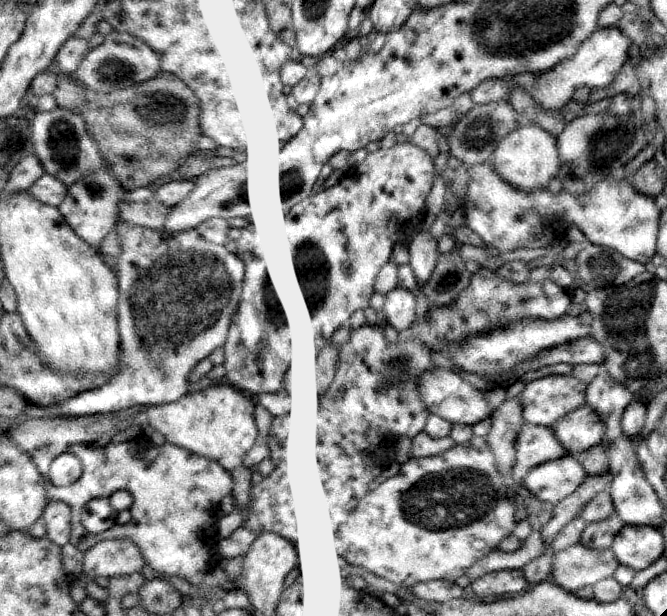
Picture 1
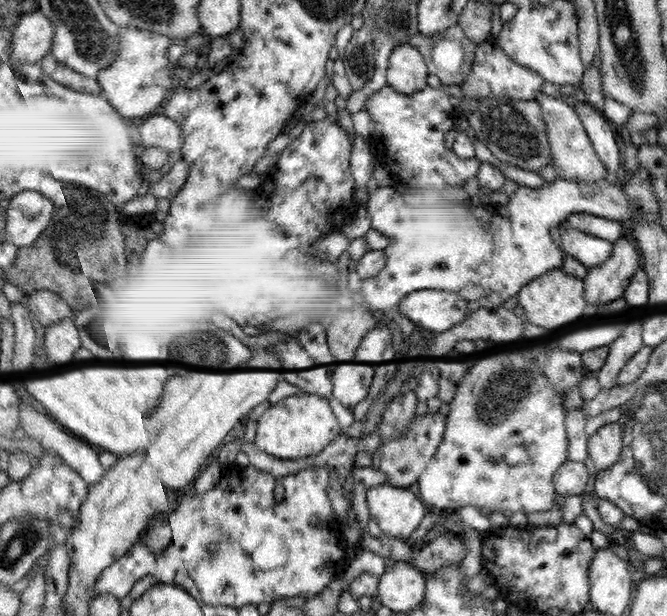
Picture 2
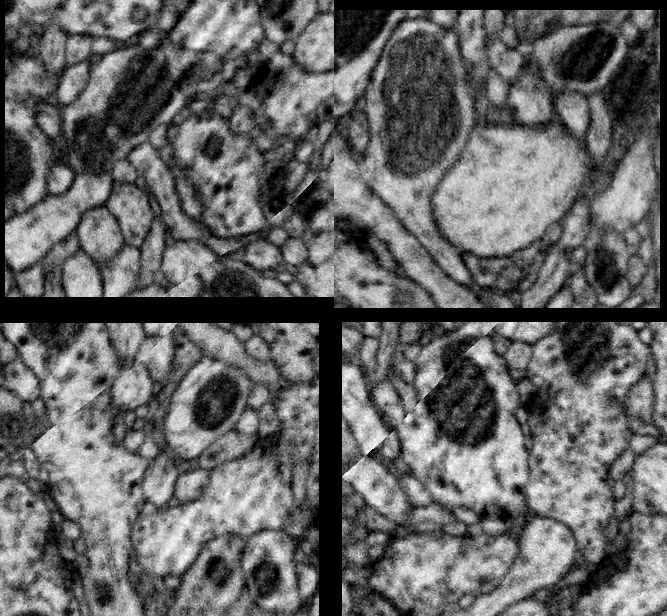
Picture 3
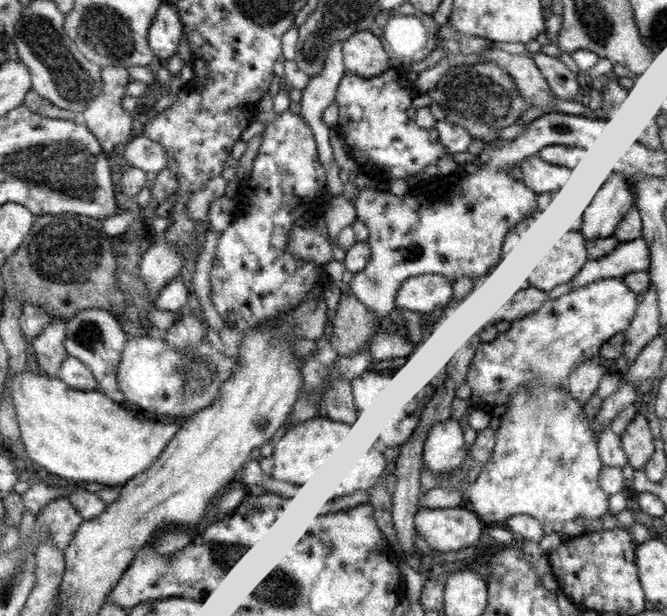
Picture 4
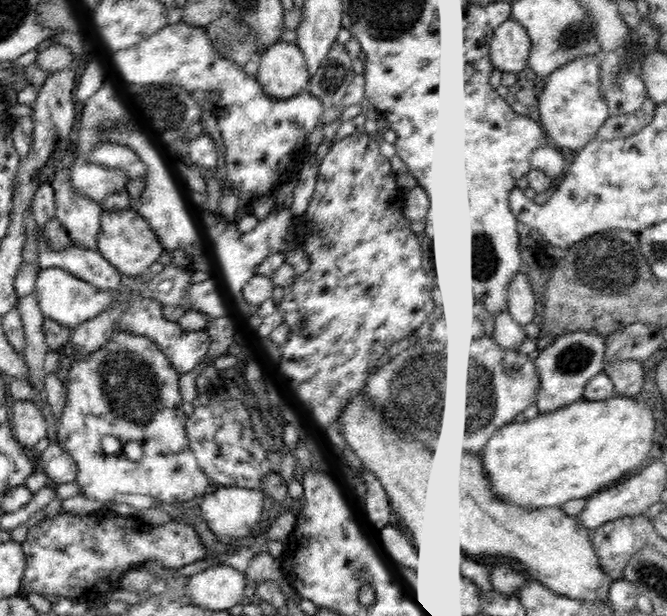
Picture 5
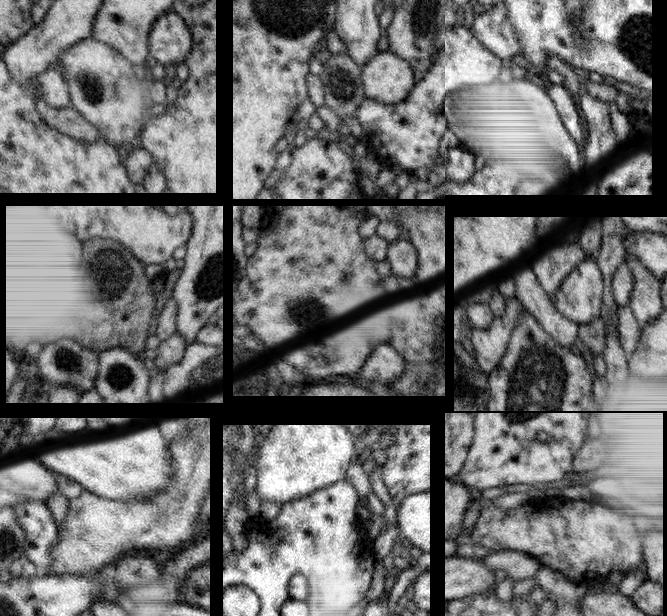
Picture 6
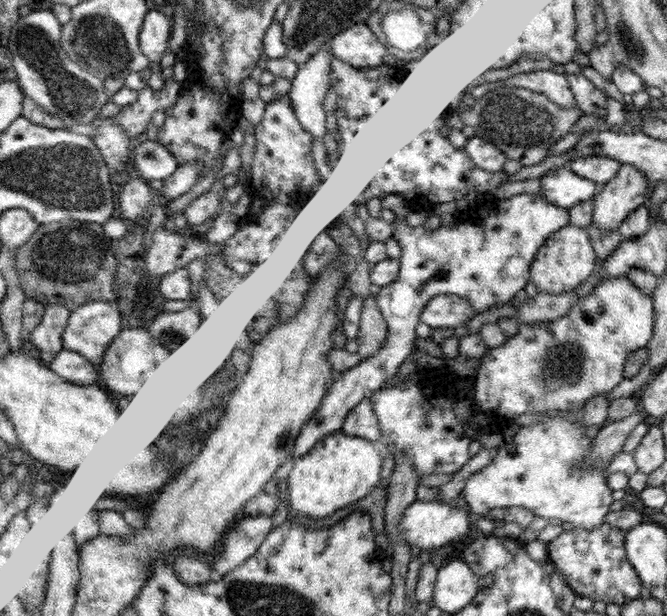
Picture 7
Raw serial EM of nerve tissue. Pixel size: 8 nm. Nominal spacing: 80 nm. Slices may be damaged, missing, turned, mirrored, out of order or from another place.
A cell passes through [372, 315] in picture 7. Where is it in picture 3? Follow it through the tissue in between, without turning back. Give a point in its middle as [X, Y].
[640, 404]

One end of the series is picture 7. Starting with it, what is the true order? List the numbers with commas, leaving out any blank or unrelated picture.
7, 4, 2, 5, 6, 1, 3

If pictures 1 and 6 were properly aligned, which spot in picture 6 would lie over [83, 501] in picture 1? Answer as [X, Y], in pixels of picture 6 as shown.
[277, 613]

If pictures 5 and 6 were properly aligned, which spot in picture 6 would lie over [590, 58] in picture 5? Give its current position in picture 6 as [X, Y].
[88, 48]

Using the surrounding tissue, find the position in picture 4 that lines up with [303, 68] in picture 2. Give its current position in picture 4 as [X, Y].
[253, 78]

